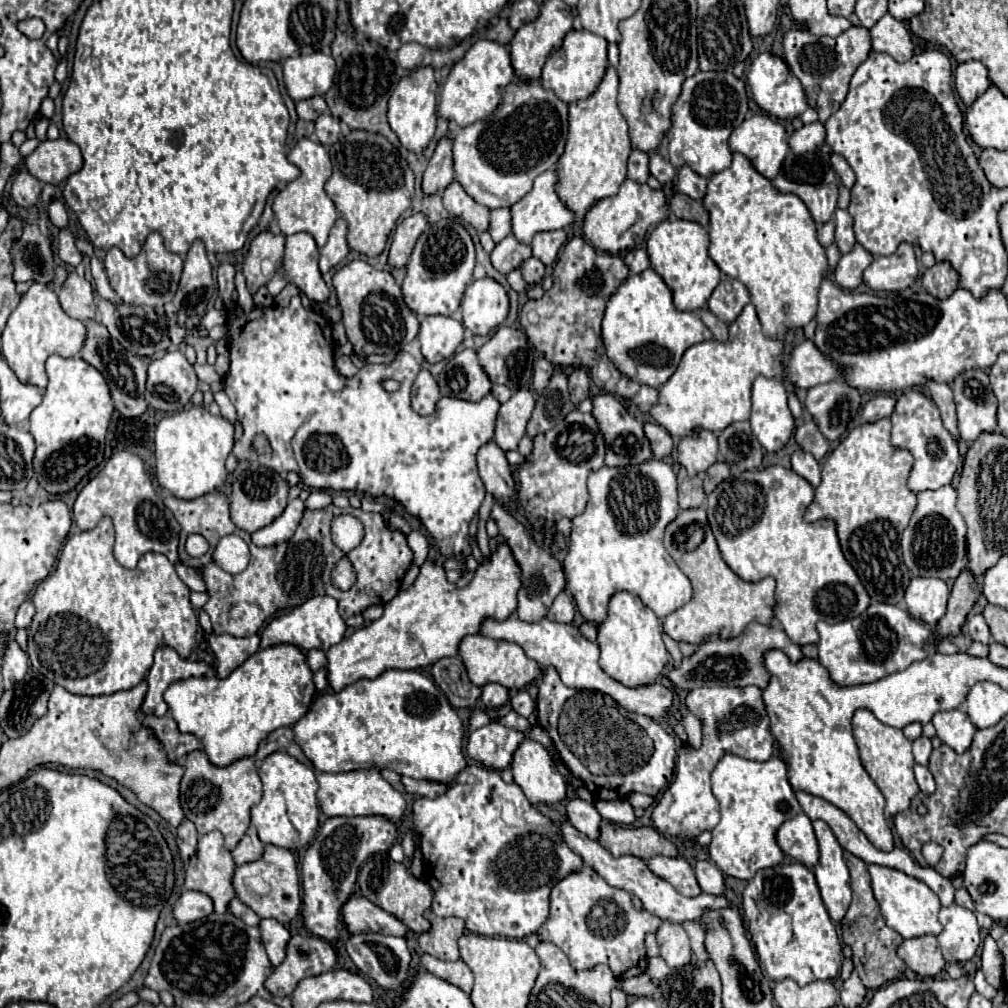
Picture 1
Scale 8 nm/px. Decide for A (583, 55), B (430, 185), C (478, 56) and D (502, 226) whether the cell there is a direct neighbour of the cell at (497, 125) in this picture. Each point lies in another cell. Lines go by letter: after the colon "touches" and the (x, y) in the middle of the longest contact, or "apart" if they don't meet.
A: touches (553, 91)
B: touches (453, 157)
C: touches (493, 110)
D: touches (500, 207)

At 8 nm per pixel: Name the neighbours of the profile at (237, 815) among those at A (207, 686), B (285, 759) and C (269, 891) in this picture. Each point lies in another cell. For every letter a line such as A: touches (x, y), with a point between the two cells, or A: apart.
A: touches (228, 763)
B: touches (261, 796)
C: apart

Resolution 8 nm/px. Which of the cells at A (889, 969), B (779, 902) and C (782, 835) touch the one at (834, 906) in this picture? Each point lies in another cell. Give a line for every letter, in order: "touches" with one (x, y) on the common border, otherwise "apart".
A: touches (850, 886)
B: touches (822, 899)
C: touches (817, 844)

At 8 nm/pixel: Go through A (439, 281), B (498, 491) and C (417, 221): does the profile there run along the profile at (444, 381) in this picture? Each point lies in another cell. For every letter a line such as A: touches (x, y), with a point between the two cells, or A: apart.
A: apart
B: apart
C: apart

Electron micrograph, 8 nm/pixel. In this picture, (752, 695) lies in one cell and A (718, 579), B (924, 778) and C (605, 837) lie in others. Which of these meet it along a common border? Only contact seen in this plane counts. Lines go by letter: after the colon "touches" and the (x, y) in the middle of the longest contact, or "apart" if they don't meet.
A: apart
B: apart
C: touches (661, 833)

